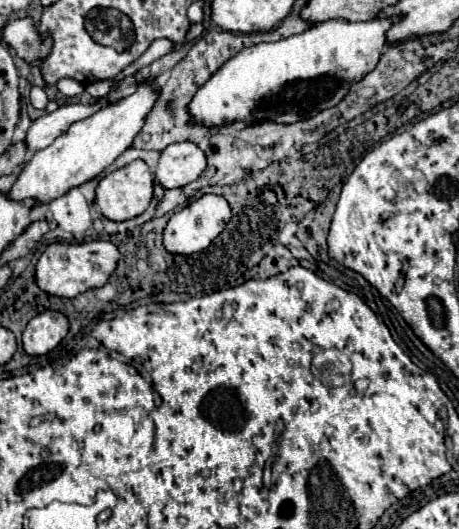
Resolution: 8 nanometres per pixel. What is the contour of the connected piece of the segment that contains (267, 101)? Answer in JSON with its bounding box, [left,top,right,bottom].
[188,17,400,127]

